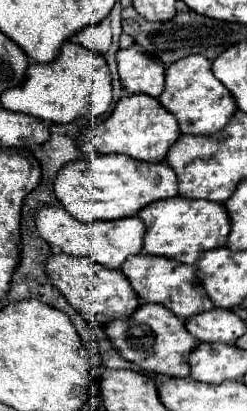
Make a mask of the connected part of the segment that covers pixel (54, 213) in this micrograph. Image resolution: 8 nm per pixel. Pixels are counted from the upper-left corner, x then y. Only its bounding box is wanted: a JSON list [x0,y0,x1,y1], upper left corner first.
[35,207,145,269]

